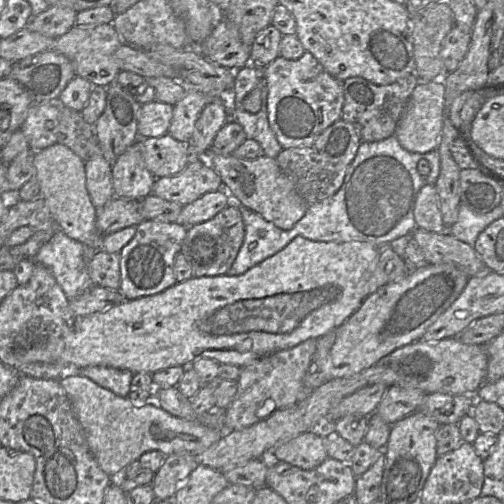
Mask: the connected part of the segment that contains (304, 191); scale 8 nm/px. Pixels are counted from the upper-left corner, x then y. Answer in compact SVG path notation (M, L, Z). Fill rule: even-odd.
M341 118L326 128L312 144L283 148L276 160L281 170L292 179L301 197L313 204L331 197L341 188L361 142L355 127Z

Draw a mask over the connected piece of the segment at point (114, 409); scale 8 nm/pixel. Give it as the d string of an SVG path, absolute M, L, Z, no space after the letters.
M73 374L59 382L71 401L90 451L100 468L111 478L119 477L129 463L146 452L160 451L165 456L181 452L196 455L216 443L224 433L175 417L155 401L135 404L129 397L120 397L85 376Z

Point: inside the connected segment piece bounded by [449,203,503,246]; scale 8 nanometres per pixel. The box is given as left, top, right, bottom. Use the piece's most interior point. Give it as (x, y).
(469, 225)

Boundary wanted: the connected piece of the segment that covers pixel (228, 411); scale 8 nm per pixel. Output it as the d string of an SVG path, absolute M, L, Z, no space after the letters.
M310 338L290 349L266 355L242 367L238 391L225 409L226 430L238 430L267 419L275 411L291 407L309 396L314 389L304 387L304 377L316 352L317 339Z

